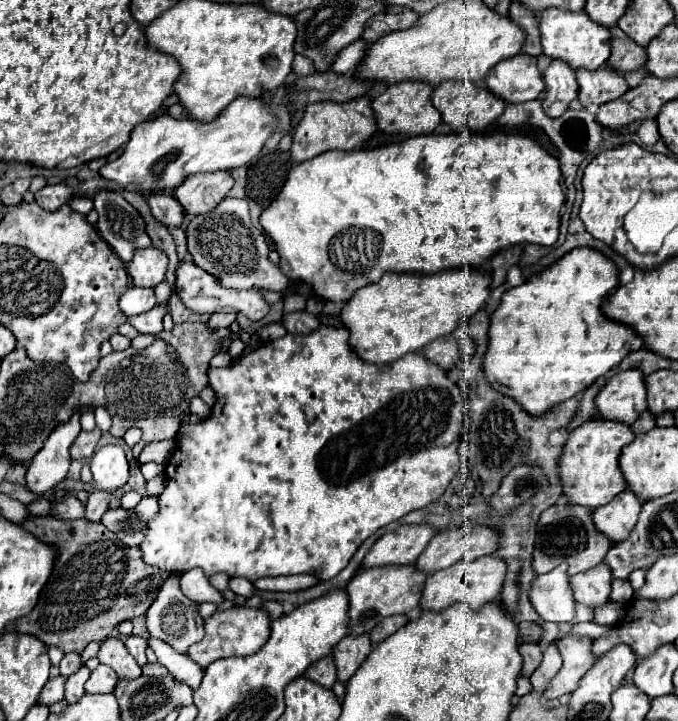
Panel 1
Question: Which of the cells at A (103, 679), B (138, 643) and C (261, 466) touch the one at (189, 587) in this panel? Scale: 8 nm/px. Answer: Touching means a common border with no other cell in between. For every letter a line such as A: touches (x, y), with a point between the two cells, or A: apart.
A: apart
B: apart
C: touches (198, 568)

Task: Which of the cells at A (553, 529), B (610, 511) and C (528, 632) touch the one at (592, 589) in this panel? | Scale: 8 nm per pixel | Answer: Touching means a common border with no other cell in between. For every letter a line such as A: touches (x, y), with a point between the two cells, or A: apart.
A: touches (586, 569)
B: apart
C: apart

